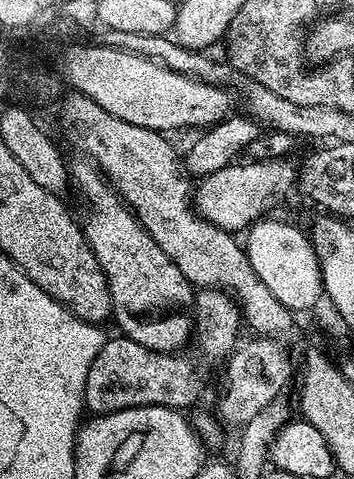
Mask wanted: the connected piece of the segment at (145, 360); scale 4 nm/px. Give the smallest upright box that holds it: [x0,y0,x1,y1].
[84,288,242,414]

